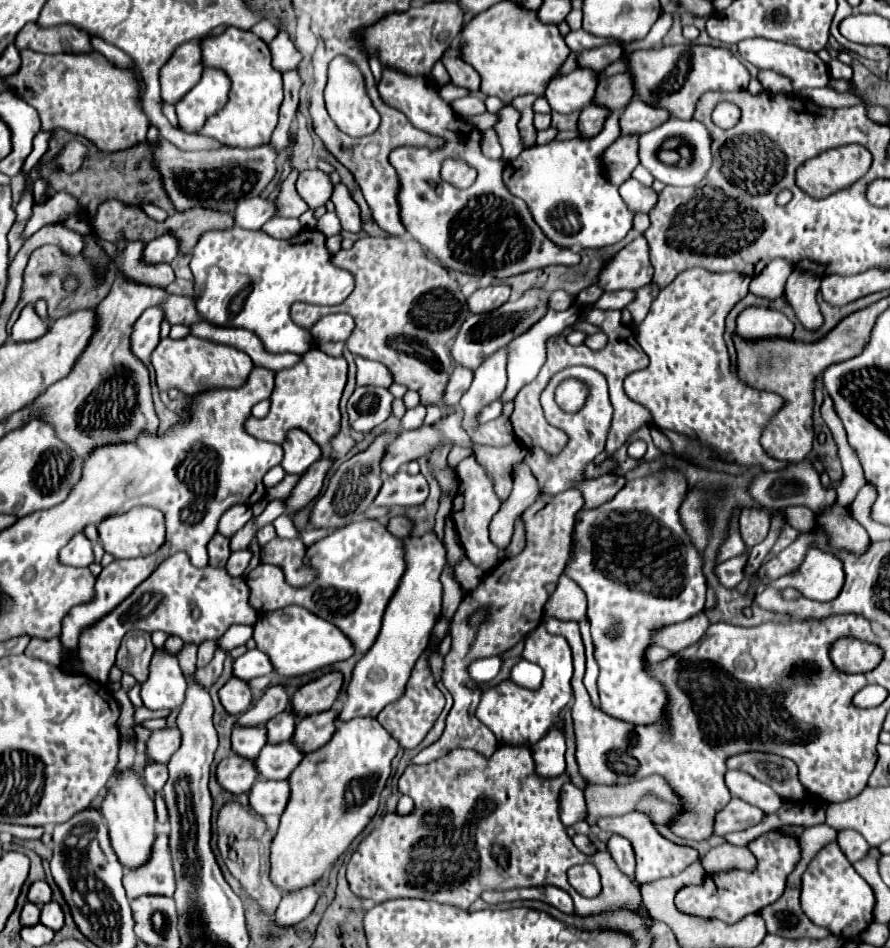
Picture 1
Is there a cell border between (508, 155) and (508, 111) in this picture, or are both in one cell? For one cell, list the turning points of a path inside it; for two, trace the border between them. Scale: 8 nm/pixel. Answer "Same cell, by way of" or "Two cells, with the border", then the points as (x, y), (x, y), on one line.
Same cell, by way of (507, 154)

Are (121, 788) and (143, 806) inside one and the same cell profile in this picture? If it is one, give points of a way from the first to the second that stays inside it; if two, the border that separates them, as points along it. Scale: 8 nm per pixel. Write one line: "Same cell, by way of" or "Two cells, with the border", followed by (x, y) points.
Same cell, by way of (135, 794)

